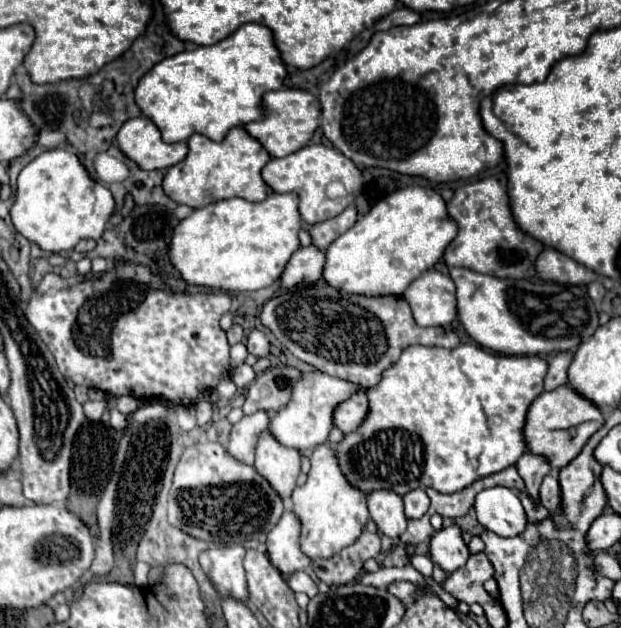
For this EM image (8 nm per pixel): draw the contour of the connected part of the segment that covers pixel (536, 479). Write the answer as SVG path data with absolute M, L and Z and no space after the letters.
M523 453L517 461L517 471L525 481L525 491L531 499L539 501L539 487L541 487L541 479L545 475L551 473L549 465L545 465L545 461L541 461L541 457L529 457L529 453Z

